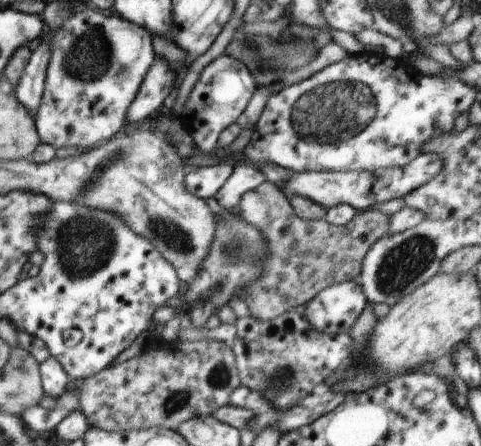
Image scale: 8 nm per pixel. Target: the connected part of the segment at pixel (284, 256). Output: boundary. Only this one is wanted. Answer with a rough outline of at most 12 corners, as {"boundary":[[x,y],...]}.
{"boundary":[[262,180],[237,209],[261,231],[261,277],[237,289],[251,316],[303,308],[358,280],[389,234],[376,207],[349,223],[301,219]]}

